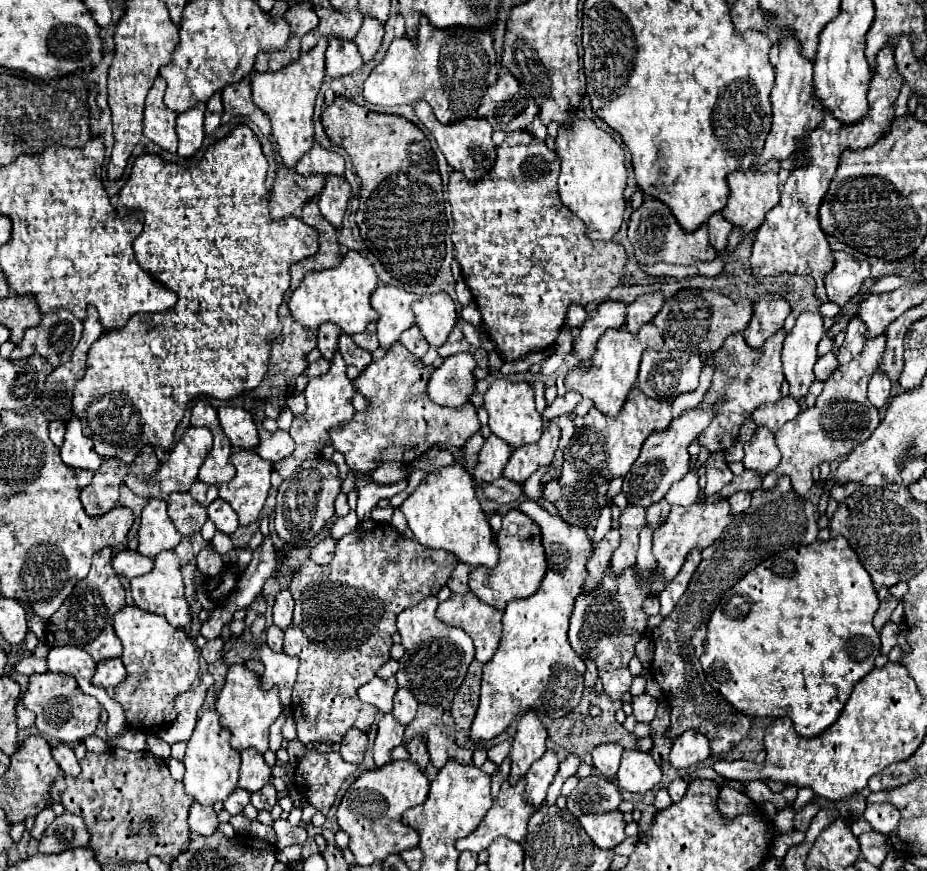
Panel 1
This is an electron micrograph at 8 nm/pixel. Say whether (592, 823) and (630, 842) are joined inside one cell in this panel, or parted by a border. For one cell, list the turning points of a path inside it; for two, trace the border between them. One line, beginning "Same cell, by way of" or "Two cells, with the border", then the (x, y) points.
Two cells, with the border (613, 849), (617, 845), (621, 844), (621, 842), (625, 840), (626, 836)

